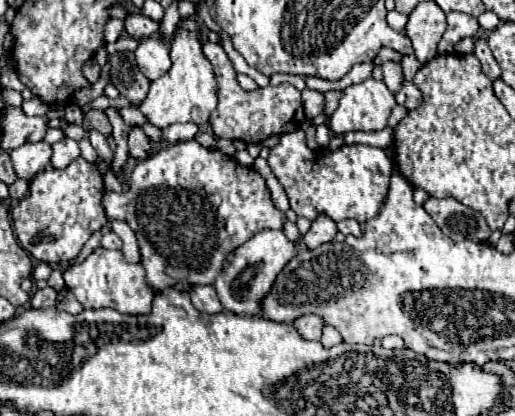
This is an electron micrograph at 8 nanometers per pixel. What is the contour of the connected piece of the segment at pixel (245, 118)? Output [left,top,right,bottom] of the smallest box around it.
[203,40,303,144]

